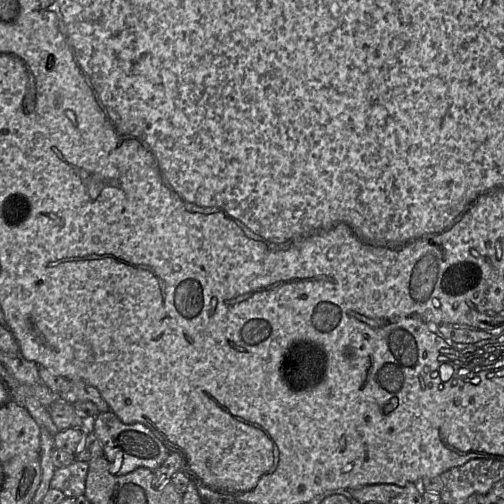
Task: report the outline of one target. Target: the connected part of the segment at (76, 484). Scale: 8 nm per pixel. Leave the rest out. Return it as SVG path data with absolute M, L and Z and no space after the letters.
M74 460L67 467L56 468L50 487L59 489L66 497L76 498L85 492L88 462Z

